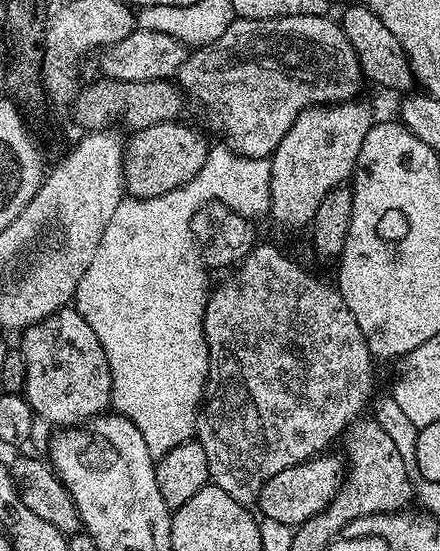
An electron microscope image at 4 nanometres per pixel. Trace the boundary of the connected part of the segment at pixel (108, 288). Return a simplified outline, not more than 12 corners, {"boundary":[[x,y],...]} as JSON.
{"boundary":[[269,161],[199,175],[107,223],[75,308],[112,408],[155,459],[194,440],[211,284],[199,207],[268,214]]}

